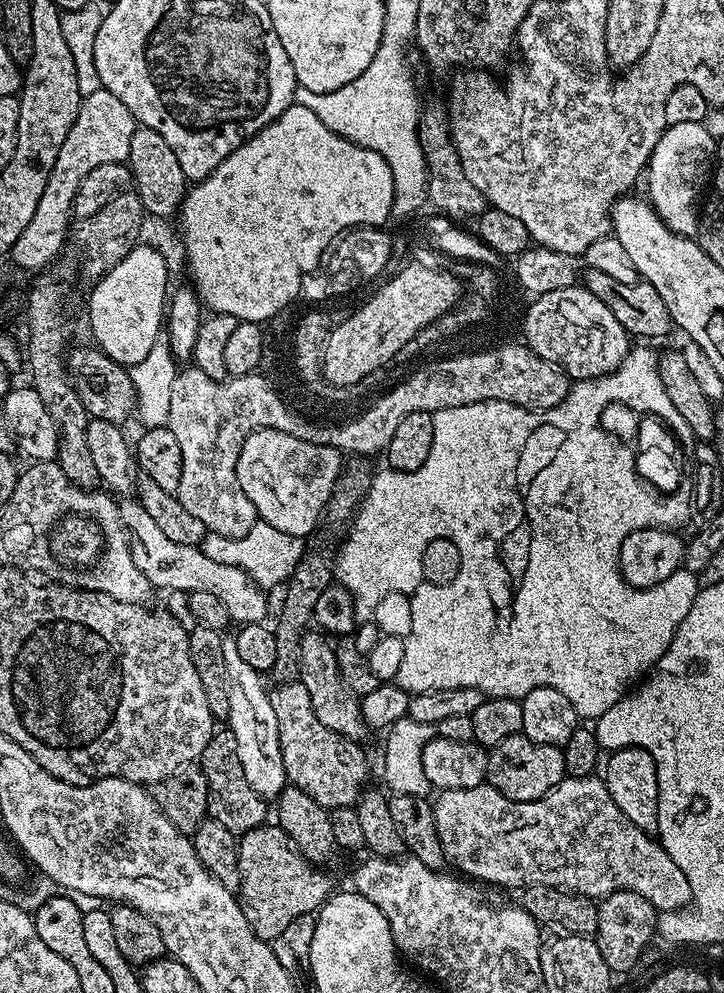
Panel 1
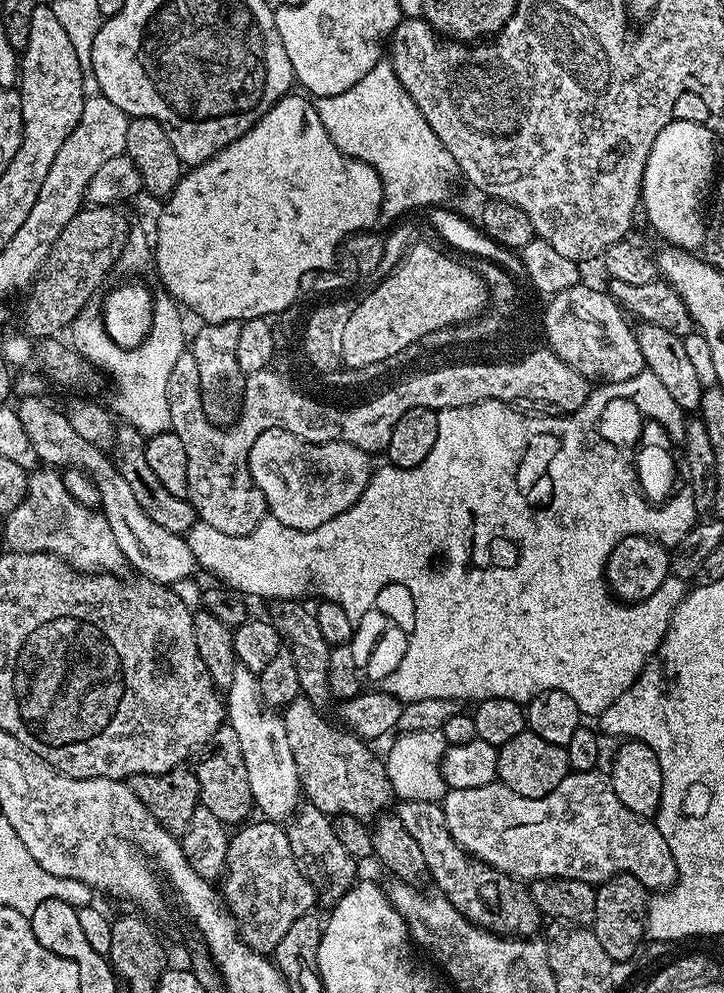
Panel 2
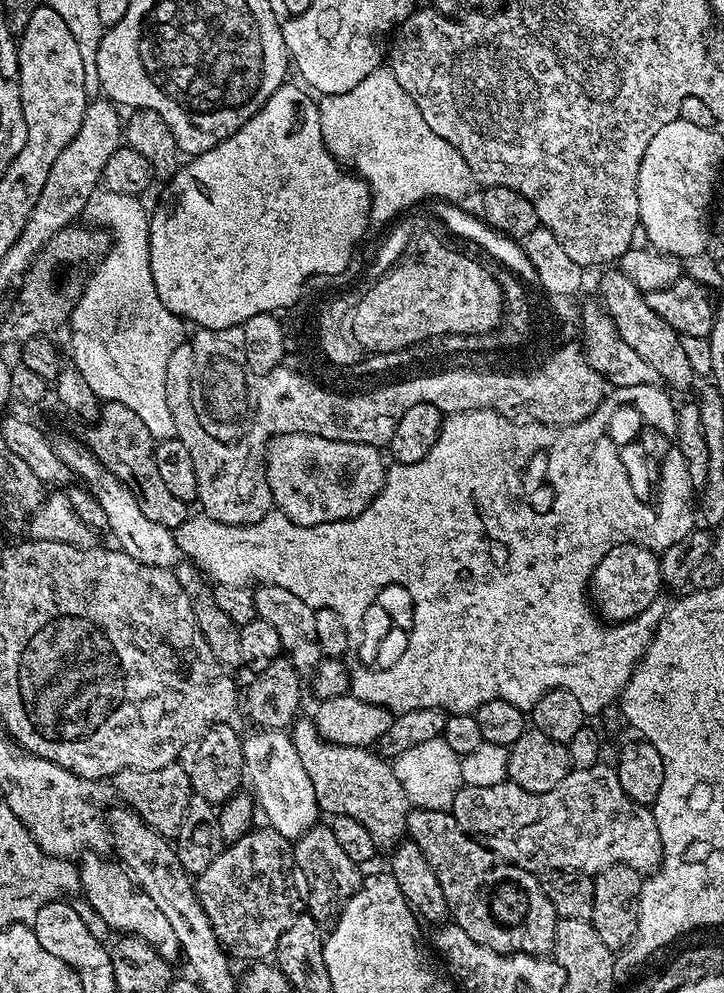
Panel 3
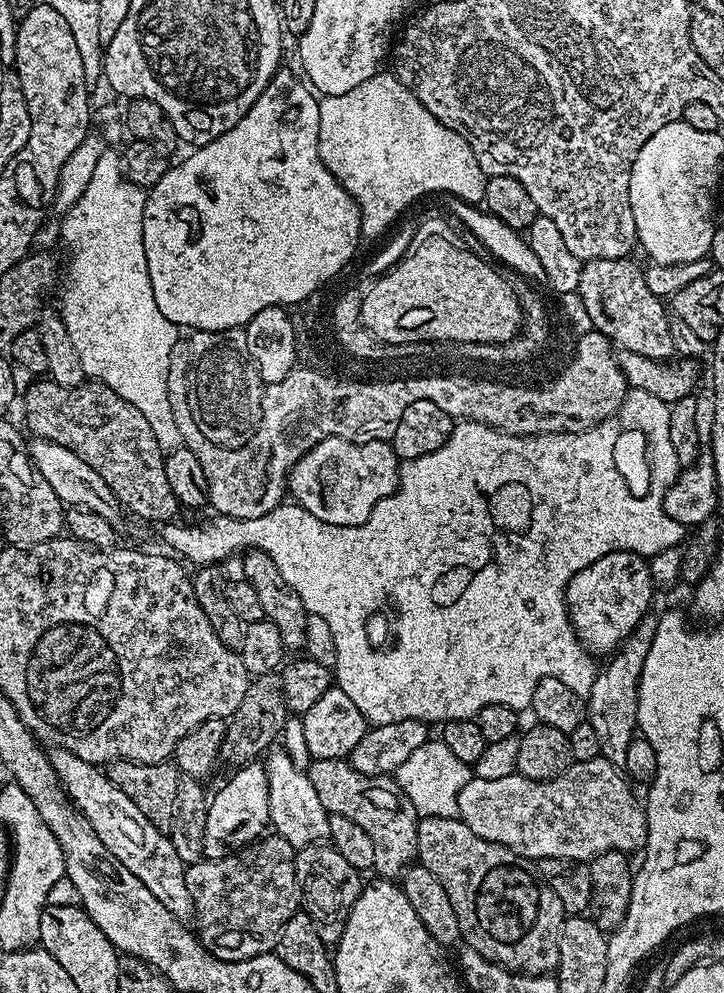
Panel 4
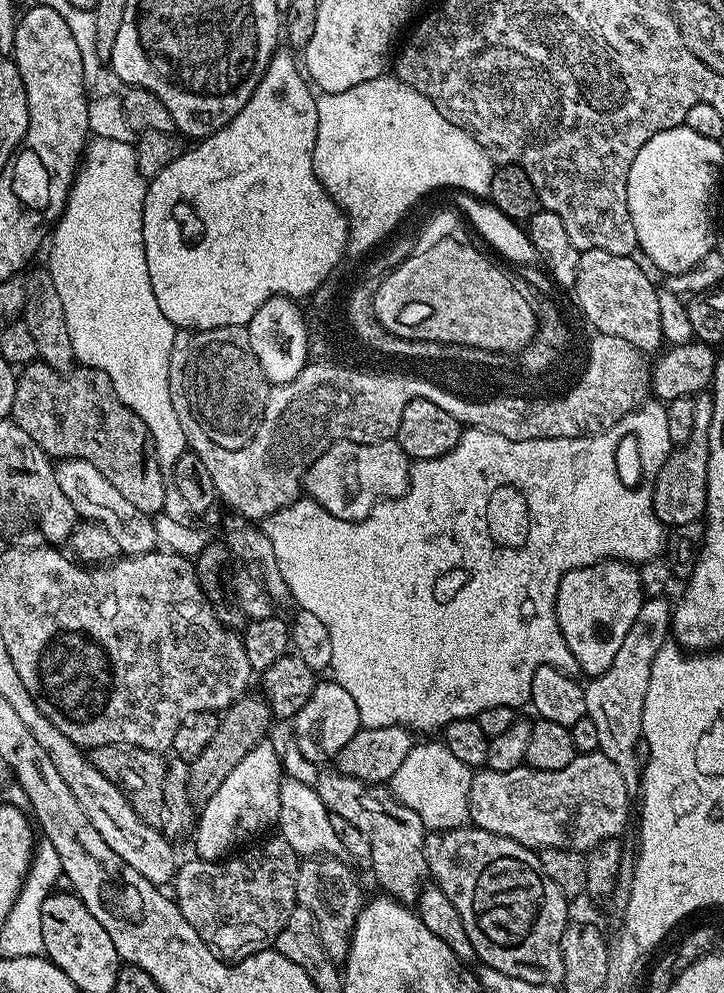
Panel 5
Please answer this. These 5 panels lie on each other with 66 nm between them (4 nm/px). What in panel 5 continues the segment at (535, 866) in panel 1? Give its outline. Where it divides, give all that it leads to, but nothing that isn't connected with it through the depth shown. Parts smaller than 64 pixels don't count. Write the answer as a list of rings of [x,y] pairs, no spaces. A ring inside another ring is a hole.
[[[599,750],[579,753],[574,758],[574,762],[570,762],[570,766],[562,766],[562,770],[538,770],[527,766],[521,766],[514,770],[494,770],[485,766],[472,772],[472,781],[468,787],[468,819],[475,827],[488,830],[491,834],[504,835],[506,838],[513,839],[514,842],[521,843],[524,847],[535,850],[565,848],[566,850],[587,853],[588,849],[596,846],[598,842],[623,837],[622,834],[628,828],[628,818],[631,814],[633,817],[634,800],[626,790],[626,782],[622,782],[622,774],[618,774],[618,766],[614,766],[614,762],[610,762],[610,758],[606,758]]]

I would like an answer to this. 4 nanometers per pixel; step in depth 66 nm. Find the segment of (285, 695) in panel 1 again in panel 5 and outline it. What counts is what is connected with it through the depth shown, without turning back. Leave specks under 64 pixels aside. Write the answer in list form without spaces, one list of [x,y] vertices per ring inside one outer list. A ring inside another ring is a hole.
[[[335,770],[322,773],[314,780],[314,787],[333,816],[346,818],[346,822],[358,826],[358,830],[368,836],[372,855],[370,871],[384,887],[381,889],[400,904],[415,905],[430,876],[424,853],[426,829],[422,818],[418,818],[410,806],[395,799],[387,787],[367,784]]]

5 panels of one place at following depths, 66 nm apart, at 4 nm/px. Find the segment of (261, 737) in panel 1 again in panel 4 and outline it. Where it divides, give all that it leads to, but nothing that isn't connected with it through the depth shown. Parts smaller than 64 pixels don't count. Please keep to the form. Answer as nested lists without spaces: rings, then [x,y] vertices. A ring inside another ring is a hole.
[[[272,750],[263,757],[266,782],[270,794],[270,814],[268,819],[275,835],[286,838],[293,848],[299,850],[308,844],[318,844],[328,840],[328,813],[322,806],[307,771],[299,768],[284,752]]]

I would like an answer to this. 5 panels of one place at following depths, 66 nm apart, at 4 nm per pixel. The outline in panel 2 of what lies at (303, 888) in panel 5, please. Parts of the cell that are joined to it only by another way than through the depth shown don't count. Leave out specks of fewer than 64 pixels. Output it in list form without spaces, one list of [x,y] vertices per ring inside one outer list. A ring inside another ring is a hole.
[[[304,802],[297,807],[286,824],[292,856],[298,862],[304,877],[316,887],[319,903],[325,906],[337,904],[358,880],[357,857],[351,856],[343,848],[342,842],[338,842],[338,834],[334,834],[332,821],[333,817],[318,810],[313,804]]]

